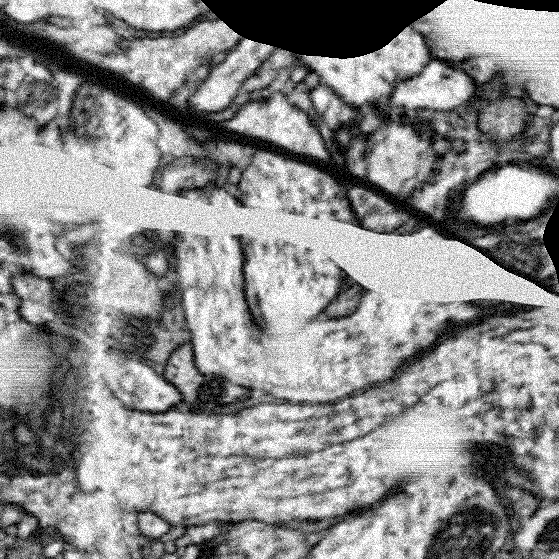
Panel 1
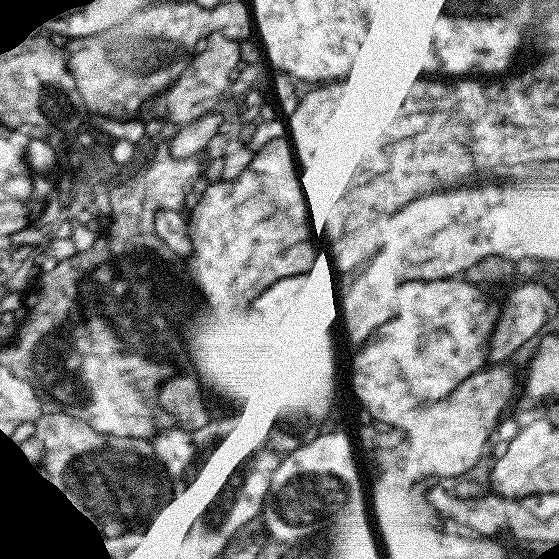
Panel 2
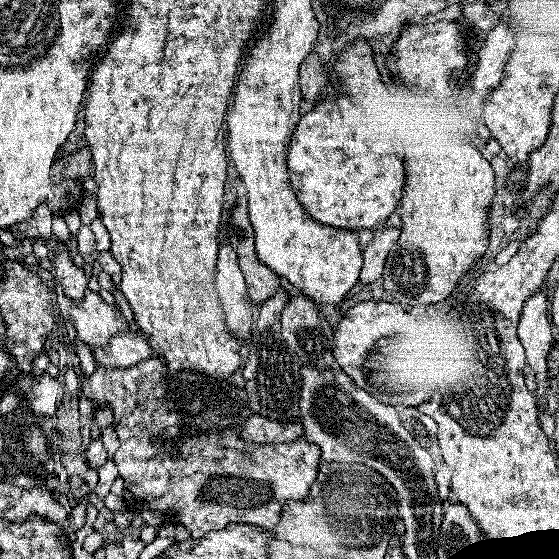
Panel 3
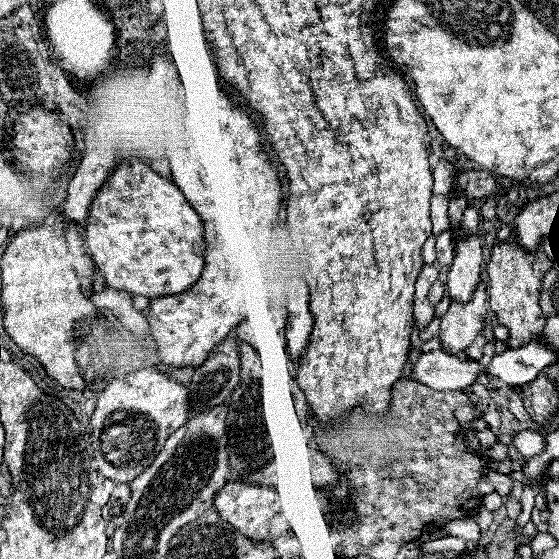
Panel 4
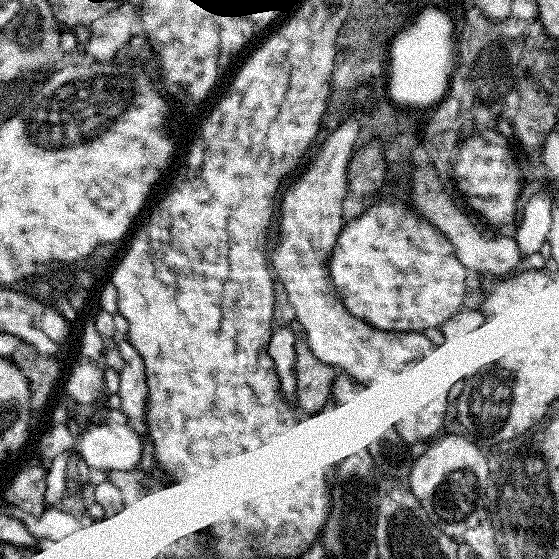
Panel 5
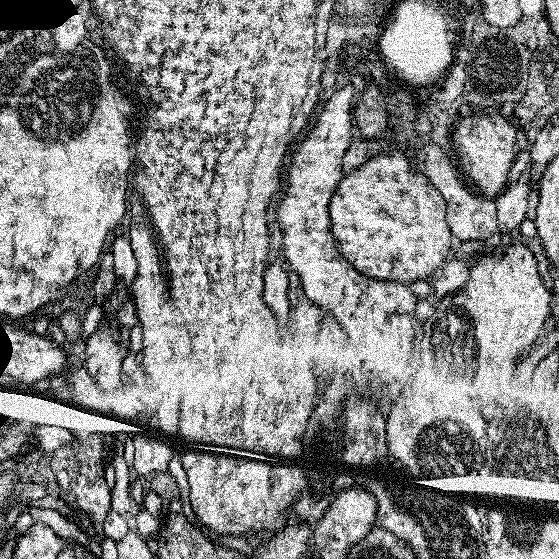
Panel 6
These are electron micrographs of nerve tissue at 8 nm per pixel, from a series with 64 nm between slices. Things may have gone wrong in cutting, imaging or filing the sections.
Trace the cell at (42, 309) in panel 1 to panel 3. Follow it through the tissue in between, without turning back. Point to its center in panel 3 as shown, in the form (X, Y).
(258, 431)

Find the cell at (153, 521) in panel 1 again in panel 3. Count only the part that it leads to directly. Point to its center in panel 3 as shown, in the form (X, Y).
(110, 266)

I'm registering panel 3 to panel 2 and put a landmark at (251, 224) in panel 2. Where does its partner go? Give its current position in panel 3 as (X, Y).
(163, 278)

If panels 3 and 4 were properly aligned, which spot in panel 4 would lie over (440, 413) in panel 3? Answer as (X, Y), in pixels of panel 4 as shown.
(95, 498)

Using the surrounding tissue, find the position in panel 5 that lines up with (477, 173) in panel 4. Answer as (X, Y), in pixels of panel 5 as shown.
(83, 268)

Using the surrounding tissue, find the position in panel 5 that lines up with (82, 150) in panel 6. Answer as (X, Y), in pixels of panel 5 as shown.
(73, 161)

